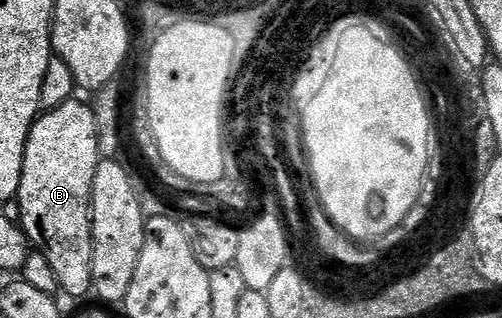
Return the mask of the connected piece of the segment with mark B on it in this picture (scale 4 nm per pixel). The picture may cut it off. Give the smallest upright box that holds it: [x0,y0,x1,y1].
[16,99,102,297]

